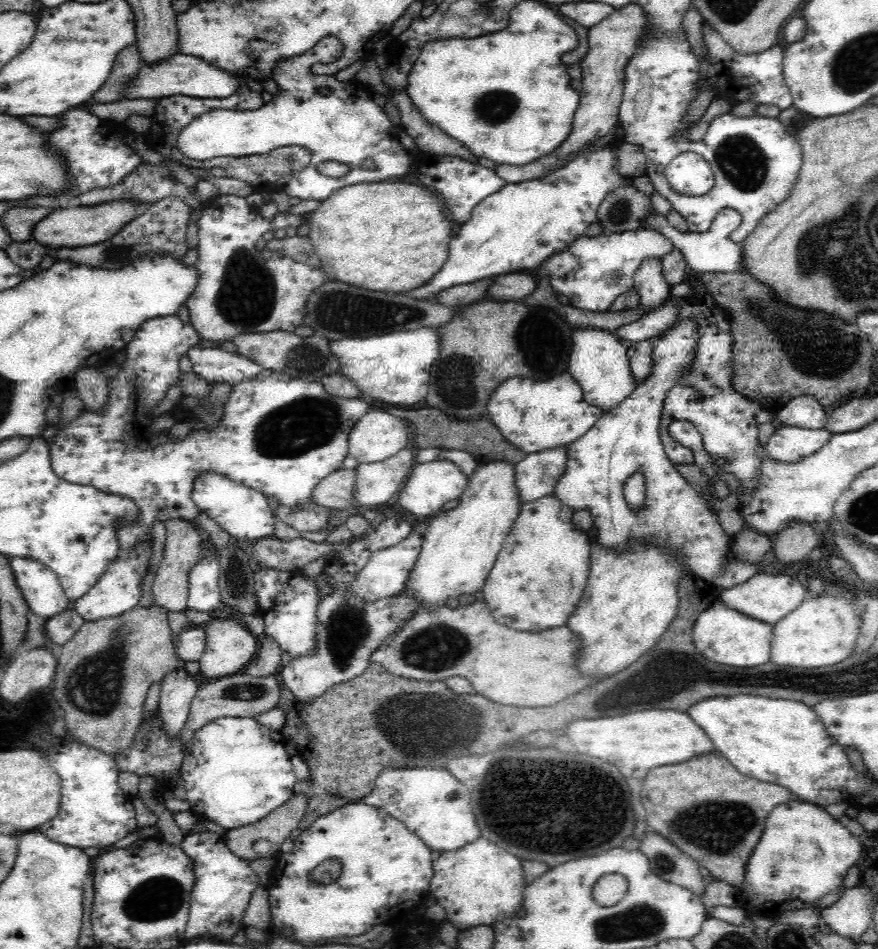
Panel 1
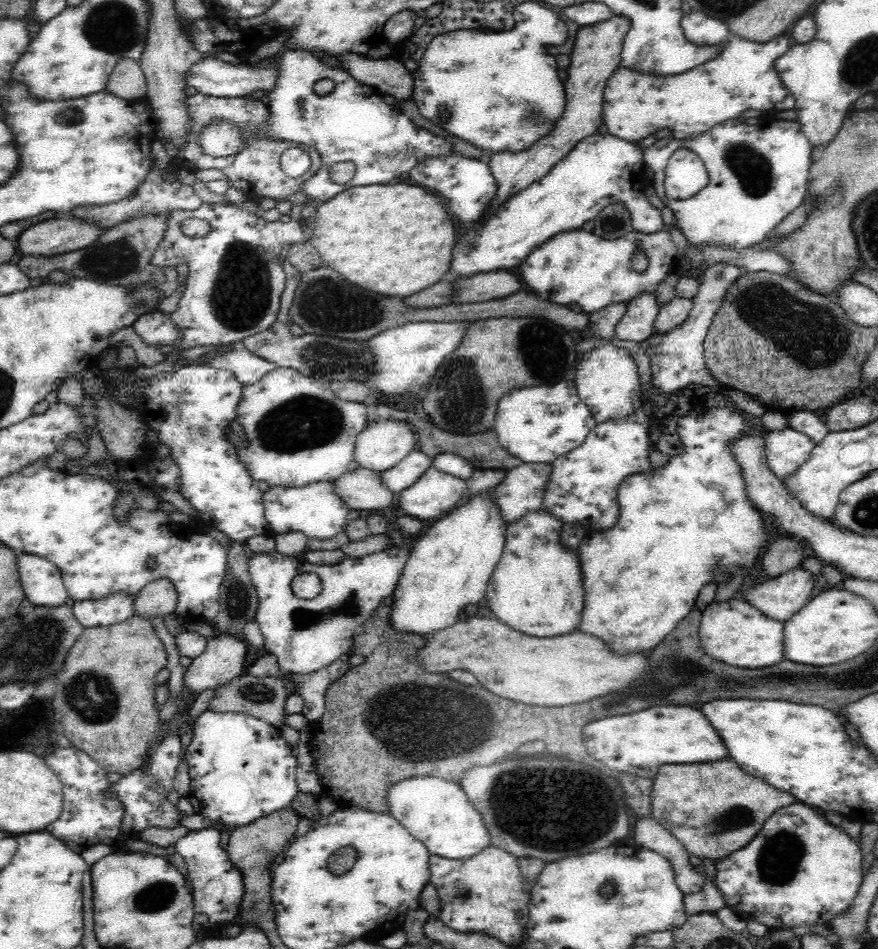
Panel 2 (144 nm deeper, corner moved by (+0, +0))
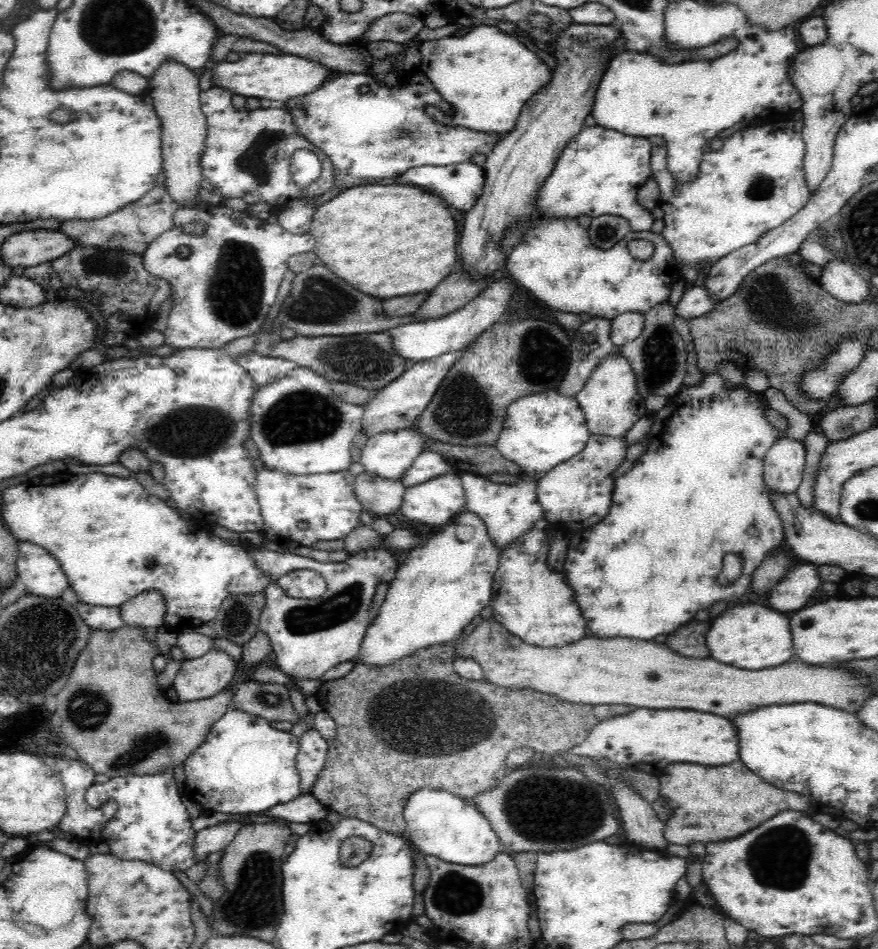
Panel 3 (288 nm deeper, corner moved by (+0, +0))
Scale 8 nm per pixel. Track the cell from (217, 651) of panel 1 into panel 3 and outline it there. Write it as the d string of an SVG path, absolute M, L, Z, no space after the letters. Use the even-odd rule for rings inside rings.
M210 650L196 660L182 664L172 688L178 694L178 704L200 702L226 690L238 672L238 662L222 650Z

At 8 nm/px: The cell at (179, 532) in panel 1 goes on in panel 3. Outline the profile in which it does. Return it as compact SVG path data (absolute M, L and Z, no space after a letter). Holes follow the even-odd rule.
M148 590L138 594L136 598L124 602L120 608L120 616L130 626L142 626L148 630L158 630L166 620L166 600L158 590Z

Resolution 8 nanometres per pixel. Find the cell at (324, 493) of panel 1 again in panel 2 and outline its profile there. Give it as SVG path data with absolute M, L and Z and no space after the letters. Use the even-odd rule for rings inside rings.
M358 468L354 472L344 472L334 480L334 492L350 510L384 510L392 504L394 494L388 492L376 472Z

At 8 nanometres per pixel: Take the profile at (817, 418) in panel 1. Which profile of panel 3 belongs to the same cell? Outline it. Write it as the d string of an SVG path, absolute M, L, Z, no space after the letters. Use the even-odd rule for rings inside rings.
M816 430L808 432L804 438L804 448L806 448L806 470L804 470L804 480L796 492L798 500L802 502L804 508L814 508L814 500L812 500L812 490L814 490L814 482L816 482L816 472L818 472L818 464L822 460L822 454L828 446L828 438L826 434L818 434Z

